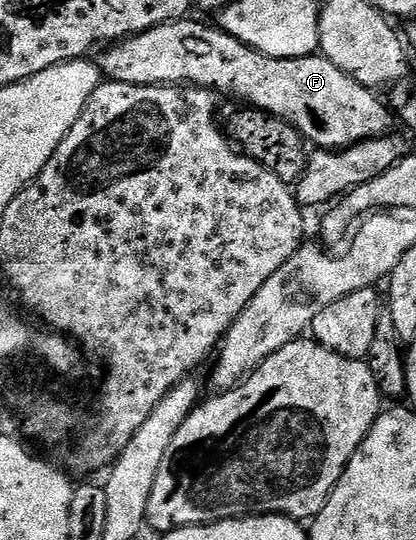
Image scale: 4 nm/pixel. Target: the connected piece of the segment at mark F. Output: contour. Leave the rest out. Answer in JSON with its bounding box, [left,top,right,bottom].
[99,16,393,150]

